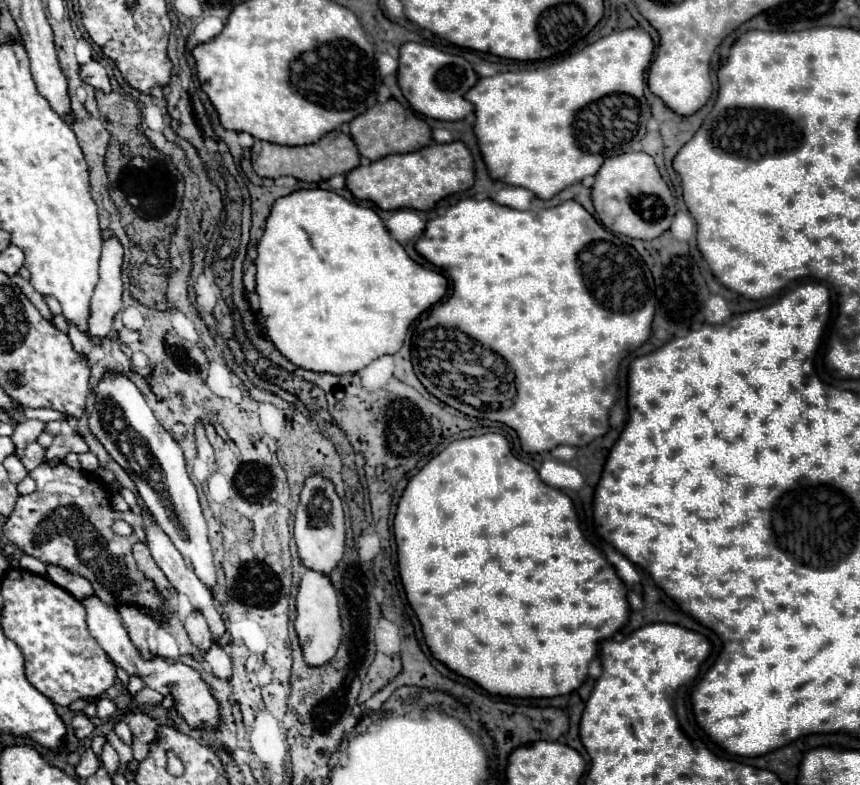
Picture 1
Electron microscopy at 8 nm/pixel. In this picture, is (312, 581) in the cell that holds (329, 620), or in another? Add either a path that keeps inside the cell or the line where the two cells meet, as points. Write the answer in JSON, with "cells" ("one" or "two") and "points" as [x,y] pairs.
{"cells":"one","points":[[312,601]]}

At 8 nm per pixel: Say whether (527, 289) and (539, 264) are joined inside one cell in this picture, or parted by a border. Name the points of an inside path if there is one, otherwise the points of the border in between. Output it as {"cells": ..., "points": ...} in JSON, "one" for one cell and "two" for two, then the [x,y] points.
{"cells":"one","points":[[540,285]]}

